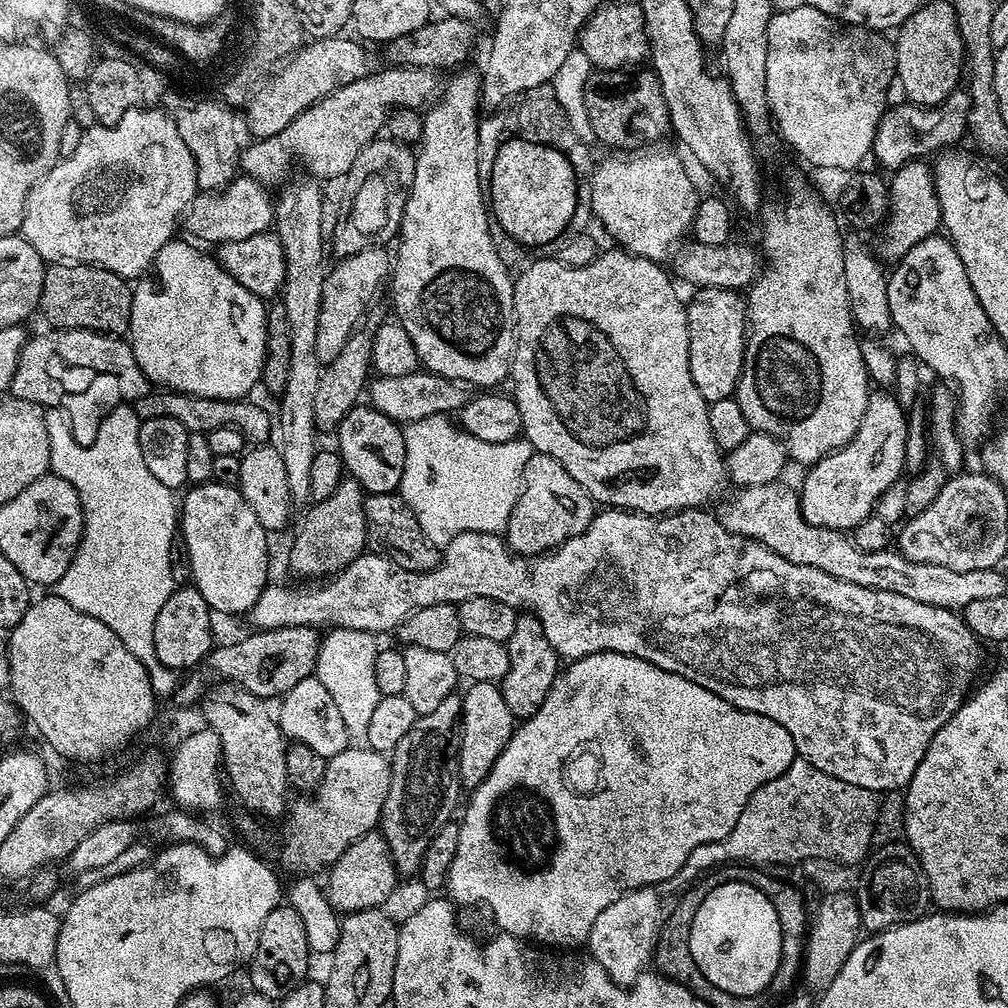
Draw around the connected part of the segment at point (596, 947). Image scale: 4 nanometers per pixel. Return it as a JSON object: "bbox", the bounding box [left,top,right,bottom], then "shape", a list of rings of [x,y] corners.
{"bbox":[586,887,666,985],"shape":[[[655,887],[635,888],[624,892],[622,898],[610,902],[598,918],[594,918],[594,926],[590,926],[590,934],[586,941],[587,951],[593,960],[606,970],[606,974],[616,984],[632,985],[640,973],[649,967],[656,951],[656,939],[660,933],[660,925],[666,915],[662,907],[662,898]]]}

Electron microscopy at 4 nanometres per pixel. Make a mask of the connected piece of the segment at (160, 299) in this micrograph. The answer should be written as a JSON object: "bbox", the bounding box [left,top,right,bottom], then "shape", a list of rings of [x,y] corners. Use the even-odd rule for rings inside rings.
{"bbox":[127,238,268,400],"shape":[[[173,238],[166,246],[162,246],[162,250],[158,250],[154,265],[156,284],[144,278],[132,288],[127,335],[134,358],[138,358],[138,366],[142,374],[146,374],[149,385],[159,386],[169,392],[184,392],[188,396],[219,400],[245,399],[249,395],[248,391],[262,380],[268,308],[265,301],[250,294],[242,282],[233,278],[215,255],[207,256],[203,247],[195,243],[187,244],[180,239]]]}

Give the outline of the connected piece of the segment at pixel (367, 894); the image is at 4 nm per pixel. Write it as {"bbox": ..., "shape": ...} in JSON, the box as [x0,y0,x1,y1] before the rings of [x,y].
{"bbox":[326,831,397,913],"shape":[[[379,831],[367,832],[358,842],[354,842],[327,869],[328,884],[326,893],[337,913],[361,912],[371,908],[379,909],[386,898],[397,886],[396,867],[386,846],[386,838]]]}

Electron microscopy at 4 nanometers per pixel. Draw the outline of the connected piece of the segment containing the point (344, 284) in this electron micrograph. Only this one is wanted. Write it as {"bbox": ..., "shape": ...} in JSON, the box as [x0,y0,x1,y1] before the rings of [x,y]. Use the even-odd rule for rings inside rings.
{"bbox":[316,247,390,366],"shape":[[[383,247],[362,250],[362,254],[343,257],[324,277],[322,286],[322,304],[318,310],[318,338],[316,353],[321,365],[326,366],[338,354],[342,354],[342,346],[361,327],[360,319],[368,312],[380,283],[390,276],[390,256],[384,253]]]}

